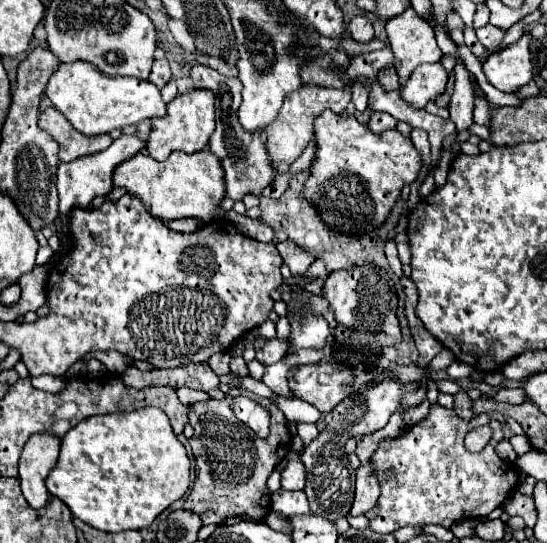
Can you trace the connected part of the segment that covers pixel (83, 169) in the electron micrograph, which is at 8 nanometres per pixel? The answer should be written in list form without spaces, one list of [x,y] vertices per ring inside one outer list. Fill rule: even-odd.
[[[121,136],[117,140],[113,140],[113,144],[93,156],[85,156],[85,158],[77,158],[73,162],[59,162],[57,166],[57,192],[59,192],[59,212],[61,214],[69,214],[73,208],[87,208],[91,204],[91,200],[95,196],[105,196],[113,190],[113,170],[133,158],[137,152],[141,152],[145,148],[145,142],[139,136]]]

